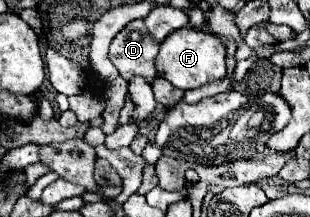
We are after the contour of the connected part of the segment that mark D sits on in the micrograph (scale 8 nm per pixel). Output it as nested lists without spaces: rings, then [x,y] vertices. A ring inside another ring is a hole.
[[[132,20],[112,40],[110,60],[124,80],[130,80],[132,76],[144,76],[148,82],[152,82],[156,76],[154,60],[160,44],[162,42],[150,36],[144,20]]]

